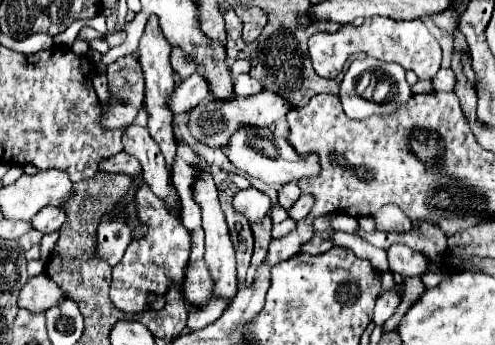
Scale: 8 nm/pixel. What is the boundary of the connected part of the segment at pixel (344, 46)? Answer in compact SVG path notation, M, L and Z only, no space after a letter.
M371 17L365 19L365 23L359 27L347 23L335 33L315 33L309 39L309 59L315 73L325 79L335 79L341 73L347 57L353 53L367 53L373 59L397 63L403 69L415 71L419 79L431 79L441 65L441 47L423 21L393 21L389 17Z

